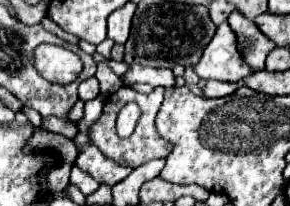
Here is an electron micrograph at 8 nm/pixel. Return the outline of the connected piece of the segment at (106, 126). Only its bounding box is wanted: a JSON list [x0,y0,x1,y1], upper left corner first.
[90,86,172,168]

